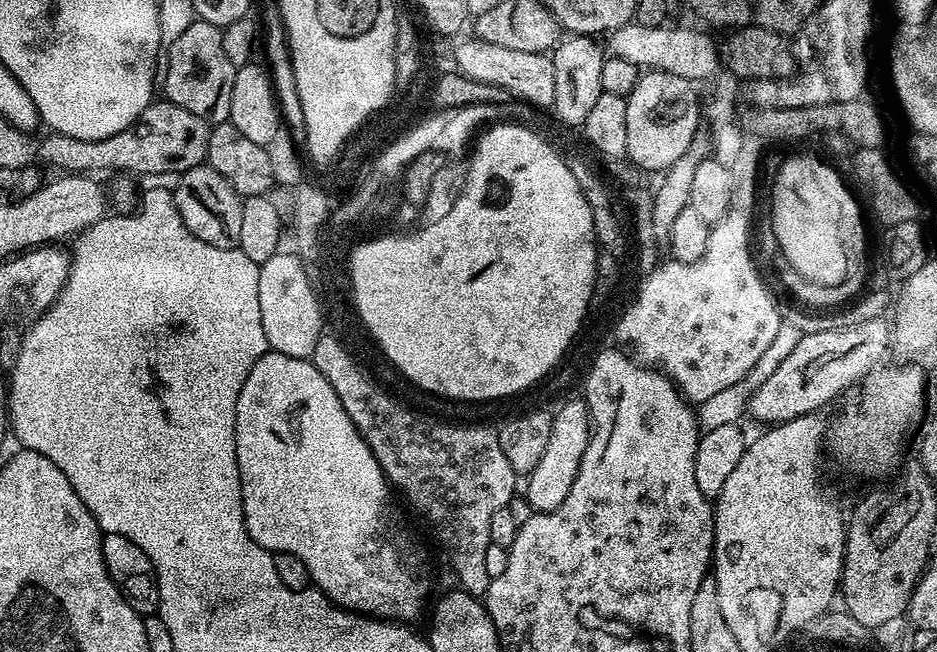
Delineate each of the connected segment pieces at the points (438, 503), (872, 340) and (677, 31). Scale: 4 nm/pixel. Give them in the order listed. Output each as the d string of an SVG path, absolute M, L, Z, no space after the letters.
M332 334L318 338L310 357L312 364L334 386L338 402L370 446L389 485L400 487L409 502L436 527L436 536L460 579L459 587L471 596L483 597L490 579L486 574L486 550L492 545L490 518L497 510L509 507L512 495L518 492L518 474L502 454L499 431L480 424L443 424L411 412L383 392L356 365L347 346L335 338Z
M884 318L849 328L801 335L798 346L794 346L793 352L782 361L782 366L778 366L778 370L774 370L774 374L770 374L770 378L766 378L766 382L762 382L758 390L754 390L754 394L748 399L747 415L761 420L764 426L775 426L811 412L819 413L824 410L820 408L826 407L831 400L838 399L847 388L855 389L870 373L877 371L885 363L884 355L889 355L891 346L892 329L889 321Z
M635 22L623 24L621 28L615 28L612 32L607 33L608 40L607 51L618 58L626 58L626 62L634 62L637 68L641 70L652 70L658 72L669 72L678 74L682 78L693 82L711 81L722 68L722 52L710 37L704 32L695 32L692 28L668 28L669 26L642 26Z

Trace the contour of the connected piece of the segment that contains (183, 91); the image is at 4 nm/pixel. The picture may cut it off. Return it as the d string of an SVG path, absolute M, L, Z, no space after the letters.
M196 18L187 26L174 44L166 49L168 65L162 68L163 95L172 104L182 106L182 110L190 110L190 114L198 114L198 118L213 125L225 123L230 114L230 94L234 91L234 74L237 65L226 58L226 50L222 50L222 29L216 24Z

